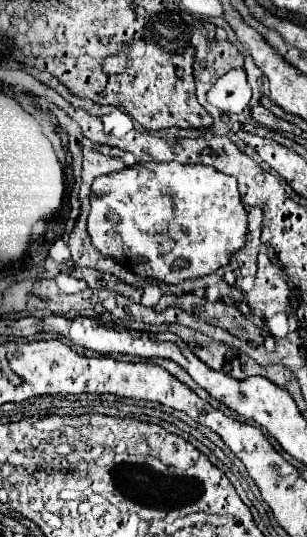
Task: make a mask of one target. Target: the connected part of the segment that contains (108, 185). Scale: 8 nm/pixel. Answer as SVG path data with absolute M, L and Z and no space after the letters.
M136 163L118 173L96 177L90 193L92 211L88 215L88 233L102 255L116 259L134 273L164 283L202 277L224 267L230 257L246 243L246 209L240 201L238 183L208 165L172 163Z

